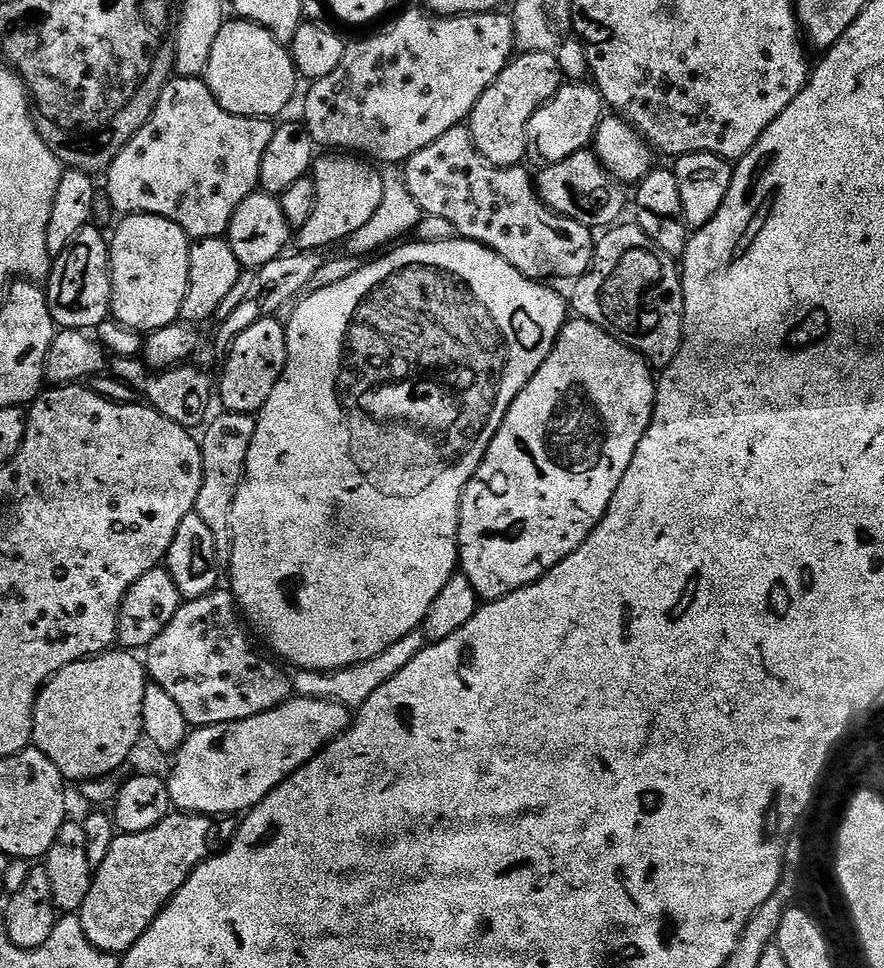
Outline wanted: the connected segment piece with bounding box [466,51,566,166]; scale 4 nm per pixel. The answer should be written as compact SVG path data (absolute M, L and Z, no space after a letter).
M555 51L520 52L509 60L507 66L494 78L482 98L472 107L472 115L466 121L472 132L476 148L490 164L516 166L524 155L529 155L528 123L535 112L543 106L565 83L564 71L560 69L560 57Z

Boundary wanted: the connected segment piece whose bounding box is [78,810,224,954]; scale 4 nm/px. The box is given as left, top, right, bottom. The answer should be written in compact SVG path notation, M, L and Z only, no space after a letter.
M176 810L158 822L154 830L113 835L106 862L95 869L90 894L86 894L86 902L82 902L78 913L89 942L100 952L130 951L192 871L221 851L224 828L220 824L223 823L210 816Z

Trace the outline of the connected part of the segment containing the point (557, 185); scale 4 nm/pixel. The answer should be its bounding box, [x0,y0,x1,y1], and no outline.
[535,151,629,222]

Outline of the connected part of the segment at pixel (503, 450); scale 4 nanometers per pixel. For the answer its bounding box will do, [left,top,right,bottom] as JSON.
[458,319,657,602]

